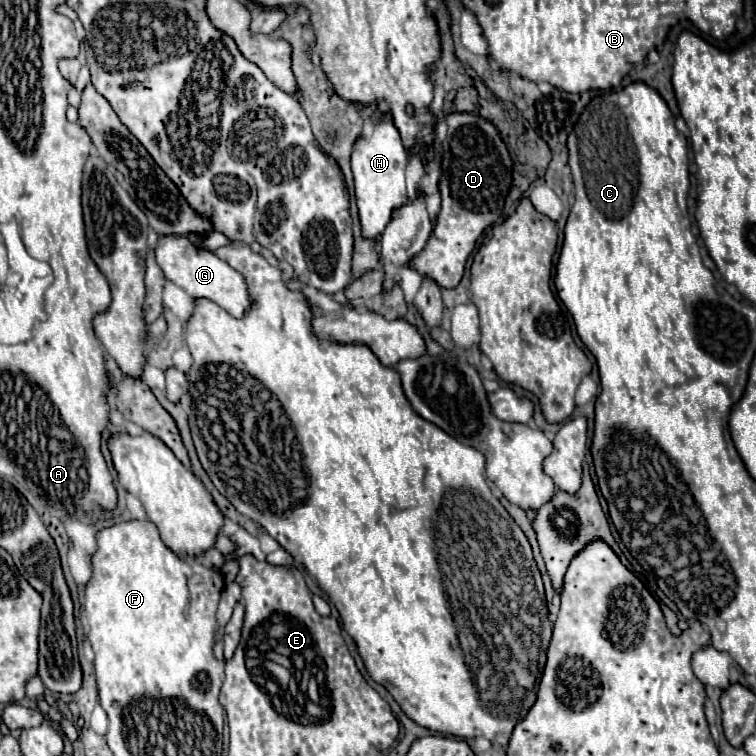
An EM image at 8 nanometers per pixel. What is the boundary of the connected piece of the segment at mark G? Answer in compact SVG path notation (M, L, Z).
M159 236L155 244L155 258L163 274L181 286L191 298L209 298L235 318L241 318L247 312L249 298L243 276L213 252L193 246L187 236Z

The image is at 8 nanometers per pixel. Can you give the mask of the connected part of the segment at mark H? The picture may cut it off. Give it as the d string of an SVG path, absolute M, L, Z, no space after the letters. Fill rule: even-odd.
M383 112L373 120L373 134L371 136L359 136L353 144L351 152L351 170L355 176L355 194L357 194L357 206L361 216L361 228L365 238L377 238L387 222L391 220L393 208L399 208L407 202L407 190L405 190L405 166L407 166L407 152L401 142L401 134L395 128L391 114Z

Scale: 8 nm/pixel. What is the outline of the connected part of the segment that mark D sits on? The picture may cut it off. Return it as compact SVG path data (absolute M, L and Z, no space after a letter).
M449 114L447 136L441 142L441 210L425 248L407 264L441 288L455 288L465 272L465 262L477 238L491 226L501 210L511 186L511 158L497 128L471 114Z

